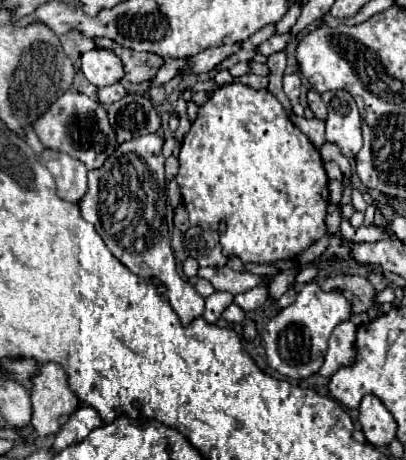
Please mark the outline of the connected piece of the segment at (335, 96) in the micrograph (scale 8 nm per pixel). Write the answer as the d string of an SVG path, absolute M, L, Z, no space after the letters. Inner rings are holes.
M345 90L325 92L323 100L327 104L327 130L325 140L337 144L345 158L355 158L363 146L361 138L361 118L353 96Z

